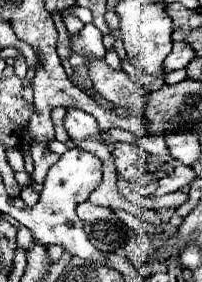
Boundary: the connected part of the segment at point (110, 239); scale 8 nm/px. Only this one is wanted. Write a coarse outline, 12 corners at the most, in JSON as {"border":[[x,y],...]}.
{"border":[[77,208],[91,244],[115,252],[129,228],[109,208]]}

